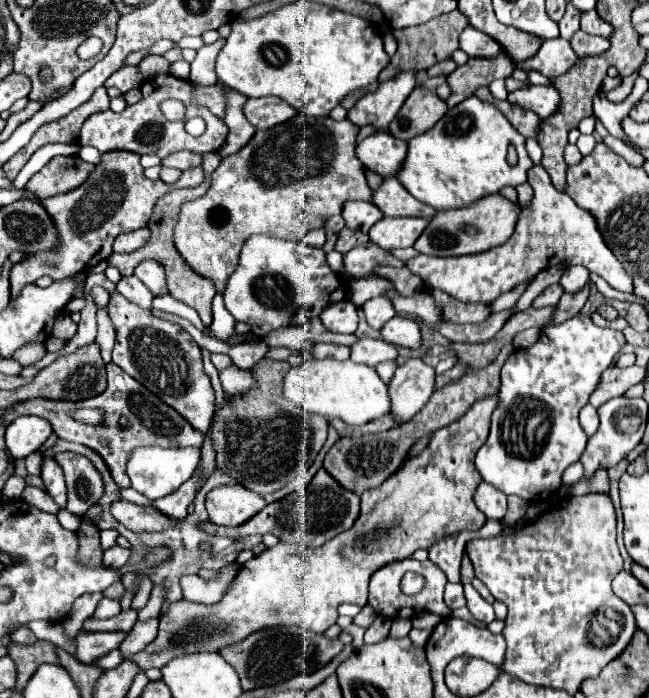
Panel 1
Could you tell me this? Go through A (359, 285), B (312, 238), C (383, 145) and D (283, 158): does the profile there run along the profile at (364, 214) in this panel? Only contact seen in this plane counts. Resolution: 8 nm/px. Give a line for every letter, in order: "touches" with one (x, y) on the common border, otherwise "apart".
A: apart
B: apart
C: apart
D: touches (353, 200)

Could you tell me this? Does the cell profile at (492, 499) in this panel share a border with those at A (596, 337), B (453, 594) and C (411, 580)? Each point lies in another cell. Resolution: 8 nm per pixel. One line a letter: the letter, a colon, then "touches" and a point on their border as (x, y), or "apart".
A: touches (495, 488)
B: apart
C: apart

